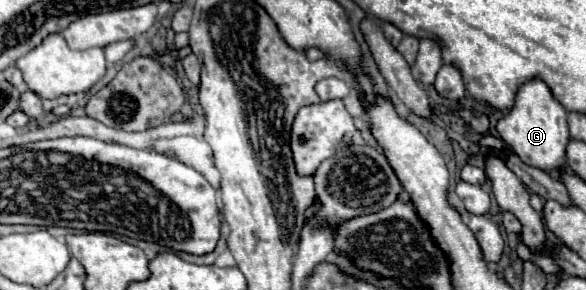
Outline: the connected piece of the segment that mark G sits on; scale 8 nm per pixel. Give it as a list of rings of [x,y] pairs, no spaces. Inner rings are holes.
[[[530,80],[522,84],[516,96],[516,104],[504,118],[500,118],[496,126],[502,140],[514,150],[516,156],[540,170],[554,172],[566,166],[566,144],[570,142],[568,134],[568,112],[564,106],[552,96],[548,86],[540,80]]]

